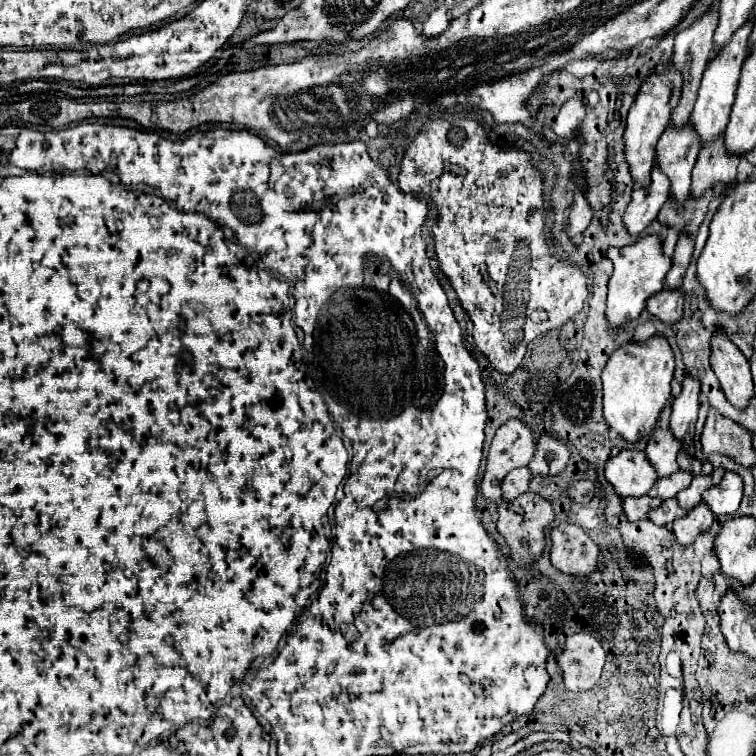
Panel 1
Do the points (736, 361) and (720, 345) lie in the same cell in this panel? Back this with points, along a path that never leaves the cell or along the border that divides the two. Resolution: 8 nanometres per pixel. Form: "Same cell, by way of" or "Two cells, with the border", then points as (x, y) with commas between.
Same cell, by way of (731, 351)

